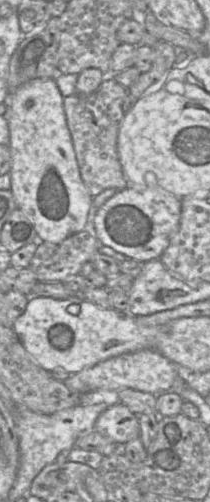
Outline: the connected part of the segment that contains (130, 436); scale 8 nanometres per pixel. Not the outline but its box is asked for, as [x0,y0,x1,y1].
[94,403,140,444]

